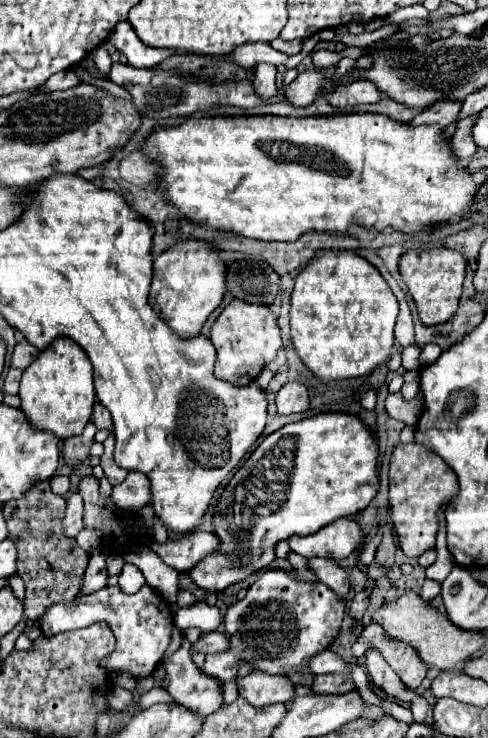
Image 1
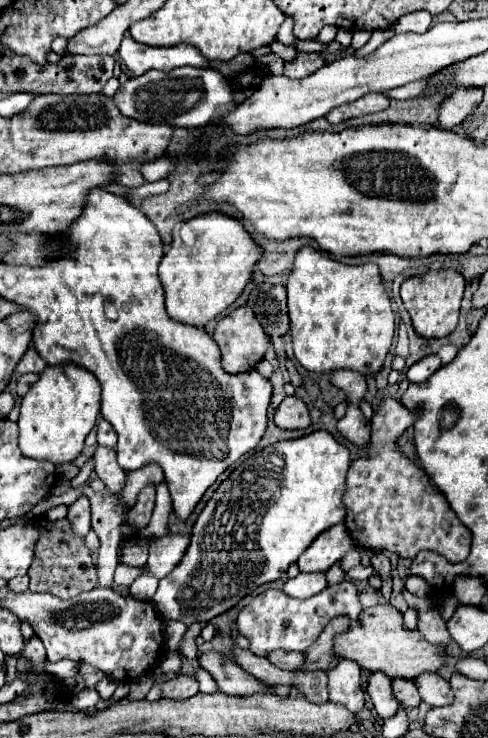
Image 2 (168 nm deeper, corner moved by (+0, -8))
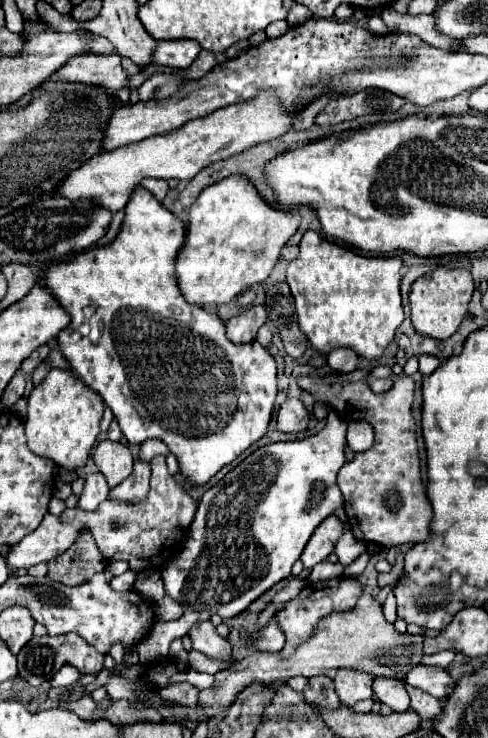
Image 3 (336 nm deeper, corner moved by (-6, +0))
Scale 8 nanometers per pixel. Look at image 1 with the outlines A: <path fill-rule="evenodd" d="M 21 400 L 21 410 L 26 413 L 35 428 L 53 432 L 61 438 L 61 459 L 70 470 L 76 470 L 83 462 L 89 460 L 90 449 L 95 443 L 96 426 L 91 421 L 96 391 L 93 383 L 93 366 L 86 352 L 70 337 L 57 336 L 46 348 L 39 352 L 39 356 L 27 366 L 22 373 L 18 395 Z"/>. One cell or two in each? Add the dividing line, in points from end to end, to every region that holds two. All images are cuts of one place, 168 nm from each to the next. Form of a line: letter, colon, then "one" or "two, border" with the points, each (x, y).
A: two, border (90, 421), (79, 433), (70, 435), (61, 441)

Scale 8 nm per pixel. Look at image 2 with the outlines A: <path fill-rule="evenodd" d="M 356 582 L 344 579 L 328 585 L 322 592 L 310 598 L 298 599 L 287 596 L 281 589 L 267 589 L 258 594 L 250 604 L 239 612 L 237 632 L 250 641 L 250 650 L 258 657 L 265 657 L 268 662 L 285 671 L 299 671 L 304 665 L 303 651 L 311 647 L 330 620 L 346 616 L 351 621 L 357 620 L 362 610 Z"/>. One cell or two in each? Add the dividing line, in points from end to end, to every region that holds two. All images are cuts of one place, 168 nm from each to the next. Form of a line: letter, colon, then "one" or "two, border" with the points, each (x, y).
A: two, border (302, 651), (274, 648), (269, 650), (265, 656)

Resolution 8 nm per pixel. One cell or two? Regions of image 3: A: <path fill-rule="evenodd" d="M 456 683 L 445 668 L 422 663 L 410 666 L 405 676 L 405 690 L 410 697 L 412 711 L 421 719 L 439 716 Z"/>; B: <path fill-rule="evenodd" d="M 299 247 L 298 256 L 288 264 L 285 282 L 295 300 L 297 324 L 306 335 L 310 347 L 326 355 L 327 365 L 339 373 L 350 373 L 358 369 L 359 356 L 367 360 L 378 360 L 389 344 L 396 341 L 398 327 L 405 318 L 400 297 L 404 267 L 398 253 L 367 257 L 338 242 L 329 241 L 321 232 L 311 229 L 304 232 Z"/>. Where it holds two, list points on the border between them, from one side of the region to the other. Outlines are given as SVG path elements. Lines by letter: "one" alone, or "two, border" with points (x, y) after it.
A: two, border (405, 684), (409, 683), (418, 687), (443, 702)
B: two, border (326, 355), (336, 348), (346, 347), (350, 348), (358, 356)

